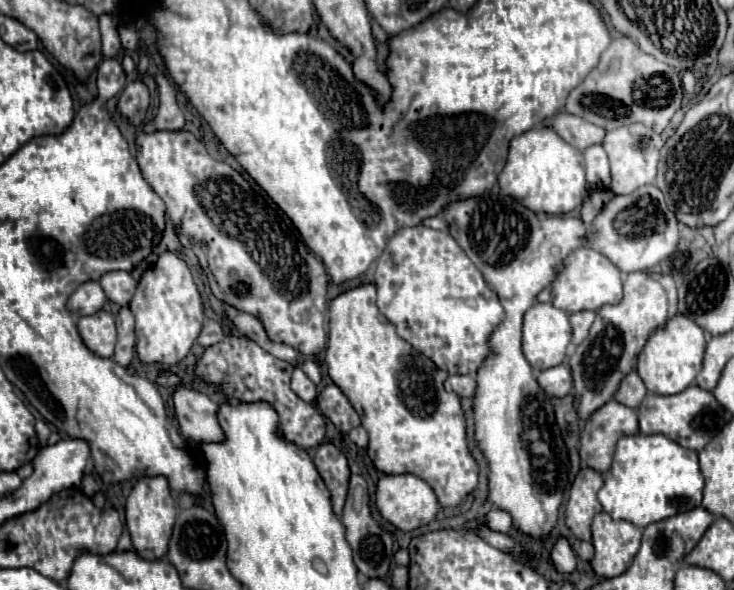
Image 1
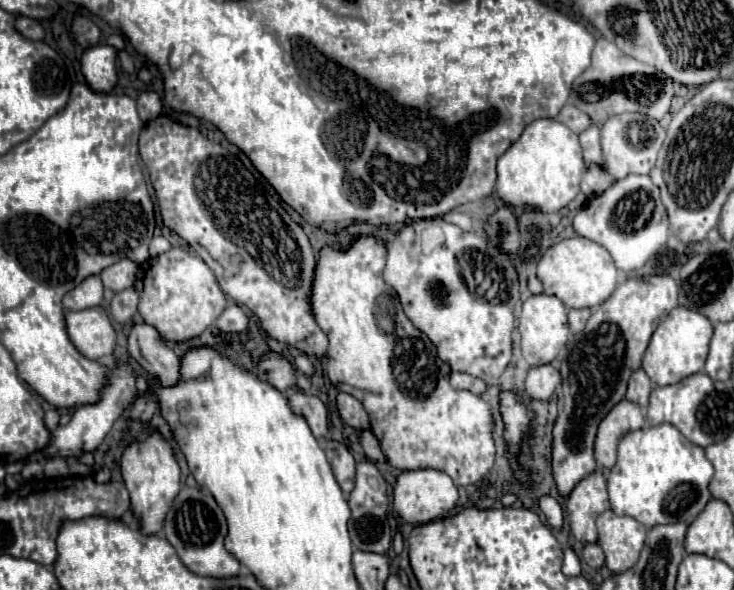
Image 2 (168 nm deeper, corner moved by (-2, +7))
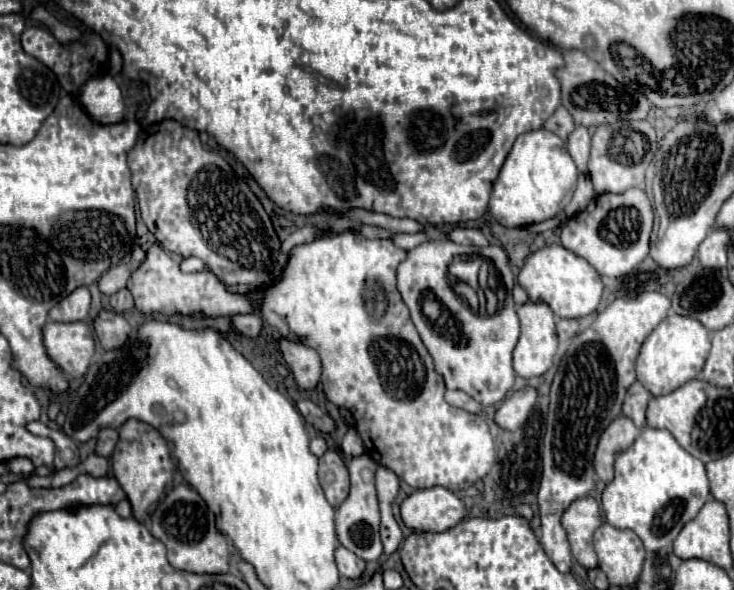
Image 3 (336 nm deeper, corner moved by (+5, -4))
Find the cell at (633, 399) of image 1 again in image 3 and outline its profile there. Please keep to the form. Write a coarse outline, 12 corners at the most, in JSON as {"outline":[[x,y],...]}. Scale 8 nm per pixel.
{"outline":[[639,381],[627,391],[623,413],[637,427],[645,425],[651,393]]}

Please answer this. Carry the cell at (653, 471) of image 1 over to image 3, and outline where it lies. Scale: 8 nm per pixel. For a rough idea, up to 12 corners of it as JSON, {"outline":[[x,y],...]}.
{"outline":[[643,427],[603,489],[609,525],[647,553],[707,499],[705,463]]}

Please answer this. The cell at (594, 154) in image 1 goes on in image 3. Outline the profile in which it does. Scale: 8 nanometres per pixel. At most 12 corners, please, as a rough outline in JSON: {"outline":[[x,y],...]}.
{"outline":[[589,129],[569,133],[567,149],[581,171],[589,159]]}

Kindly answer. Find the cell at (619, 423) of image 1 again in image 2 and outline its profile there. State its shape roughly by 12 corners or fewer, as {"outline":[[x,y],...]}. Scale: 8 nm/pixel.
{"outline":[[620,400],[598,424],[594,458],[616,462],[618,440],[644,426],[640,406]]}

